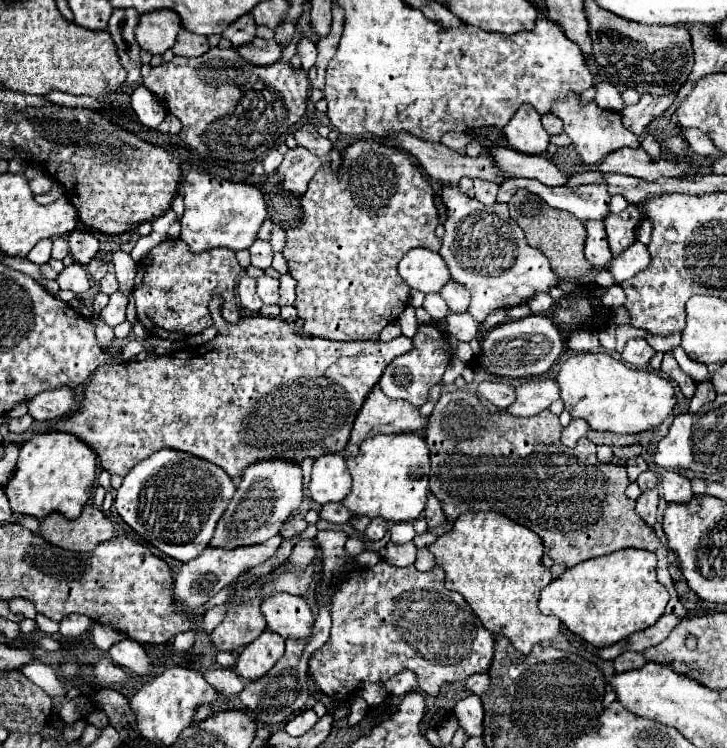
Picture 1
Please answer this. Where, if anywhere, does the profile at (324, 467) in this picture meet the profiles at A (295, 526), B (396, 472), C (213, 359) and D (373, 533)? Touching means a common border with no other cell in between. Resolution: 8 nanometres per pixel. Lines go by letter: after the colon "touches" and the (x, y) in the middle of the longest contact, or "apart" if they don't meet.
A: apart
B: touches (350, 478)
C: touches (328, 453)
D: apart

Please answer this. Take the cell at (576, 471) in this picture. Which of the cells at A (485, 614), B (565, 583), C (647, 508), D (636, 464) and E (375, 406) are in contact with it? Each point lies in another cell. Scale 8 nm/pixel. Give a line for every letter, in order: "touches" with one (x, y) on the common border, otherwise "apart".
A: touches (509, 519)
B: touches (638, 548)
C: touches (641, 517)
D: touches (627, 474)
E: touches (425, 426)

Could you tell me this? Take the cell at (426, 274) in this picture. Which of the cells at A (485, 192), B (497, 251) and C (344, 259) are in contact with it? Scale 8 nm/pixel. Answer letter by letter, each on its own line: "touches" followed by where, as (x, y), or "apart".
A: apart
B: touches (445, 264)
C: touches (403, 256)

